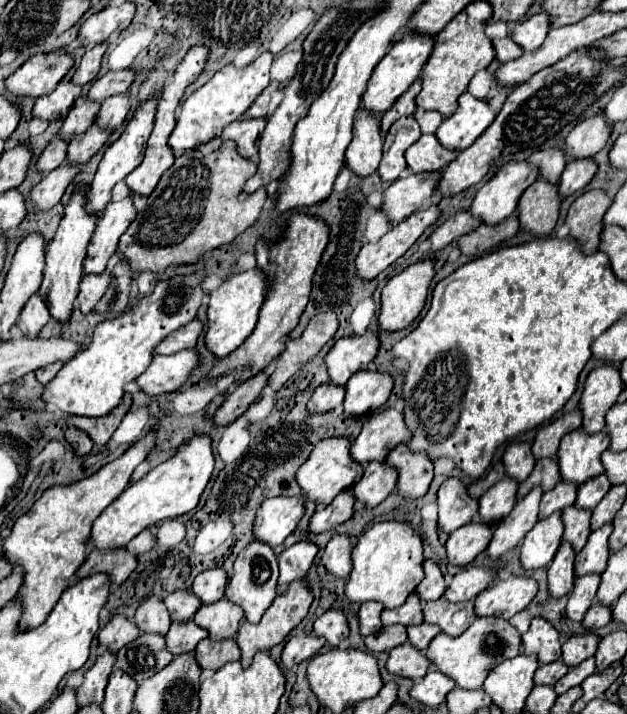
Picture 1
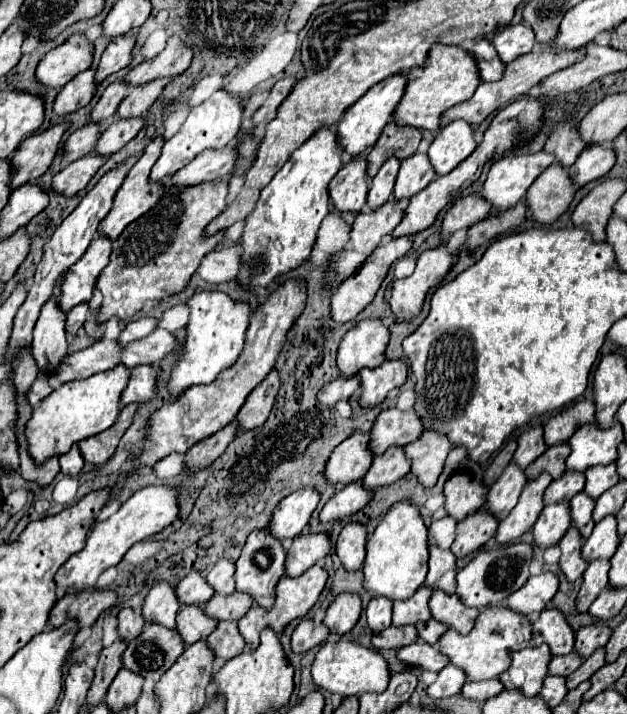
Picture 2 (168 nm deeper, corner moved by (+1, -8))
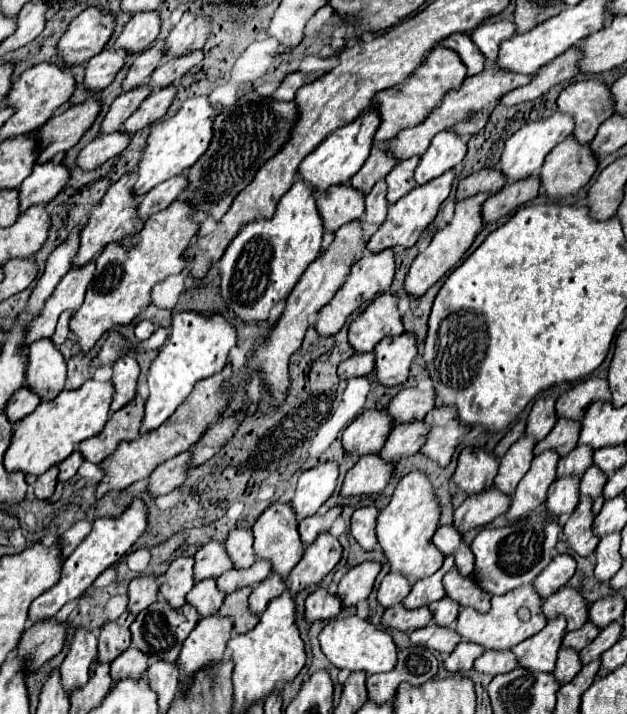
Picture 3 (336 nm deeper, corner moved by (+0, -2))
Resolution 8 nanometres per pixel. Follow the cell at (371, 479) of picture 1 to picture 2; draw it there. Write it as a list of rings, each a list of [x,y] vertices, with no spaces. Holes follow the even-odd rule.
[[[391,446],[385,454],[375,456],[371,468],[367,470],[363,482],[367,490],[377,490],[381,486],[393,484],[411,470],[411,460],[405,456],[403,446]]]

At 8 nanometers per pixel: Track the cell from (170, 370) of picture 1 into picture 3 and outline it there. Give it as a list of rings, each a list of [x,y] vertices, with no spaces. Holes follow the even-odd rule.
[[[132,354],[120,358],[114,364],[112,382],[116,386],[116,392],[114,392],[114,400],[112,400],[112,406],[110,406],[112,410],[120,410],[128,402],[132,402],[132,398],[136,394],[138,376],[140,376],[140,366],[138,366],[138,362]]]

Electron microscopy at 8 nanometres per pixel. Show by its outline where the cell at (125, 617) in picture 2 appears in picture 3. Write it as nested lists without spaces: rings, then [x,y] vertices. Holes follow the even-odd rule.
[[[144,576],[144,578],[134,578],[128,586],[128,612],[140,614],[142,610],[146,610],[146,606],[150,606],[152,602],[158,600],[156,596],[158,590],[158,582],[154,576]]]

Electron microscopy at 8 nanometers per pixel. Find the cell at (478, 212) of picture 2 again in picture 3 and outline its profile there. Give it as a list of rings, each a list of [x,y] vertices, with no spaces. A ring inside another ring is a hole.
[[[480,170],[468,178],[462,178],[458,182],[458,190],[456,190],[456,202],[470,198],[474,194],[496,194],[504,188],[506,180],[498,170]]]

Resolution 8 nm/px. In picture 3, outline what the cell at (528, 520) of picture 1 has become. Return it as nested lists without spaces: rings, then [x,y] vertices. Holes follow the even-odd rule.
[[[546,450],[532,460],[532,466],[520,480],[506,512],[510,524],[518,522],[520,518],[526,518],[534,508],[538,508],[546,500],[546,490],[556,478],[558,460],[558,454],[552,450]]]

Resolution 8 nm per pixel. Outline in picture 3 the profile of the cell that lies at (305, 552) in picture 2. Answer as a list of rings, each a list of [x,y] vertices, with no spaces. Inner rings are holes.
[[[332,508],[328,510],[324,516],[308,516],[298,524],[298,532],[300,532],[300,540],[304,544],[304,548],[308,548],[322,532],[330,532],[332,522],[338,518],[340,508]]]

